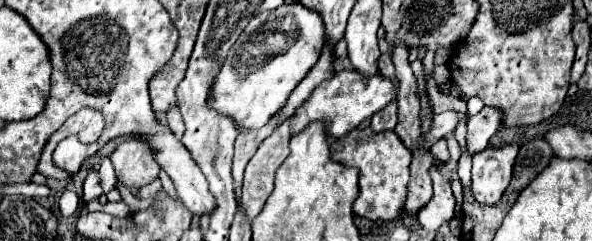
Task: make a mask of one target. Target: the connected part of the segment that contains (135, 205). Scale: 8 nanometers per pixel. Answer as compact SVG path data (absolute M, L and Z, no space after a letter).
M117 181L117 185L115 185L119 191L121 191L121 197L123 197L123 201L131 207L131 211L137 211L137 209L147 209L149 207L149 203L151 203L151 199L145 199L145 201L137 201L133 195L131 195L131 191L129 189L125 189L123 185L119 185L119 181Z

